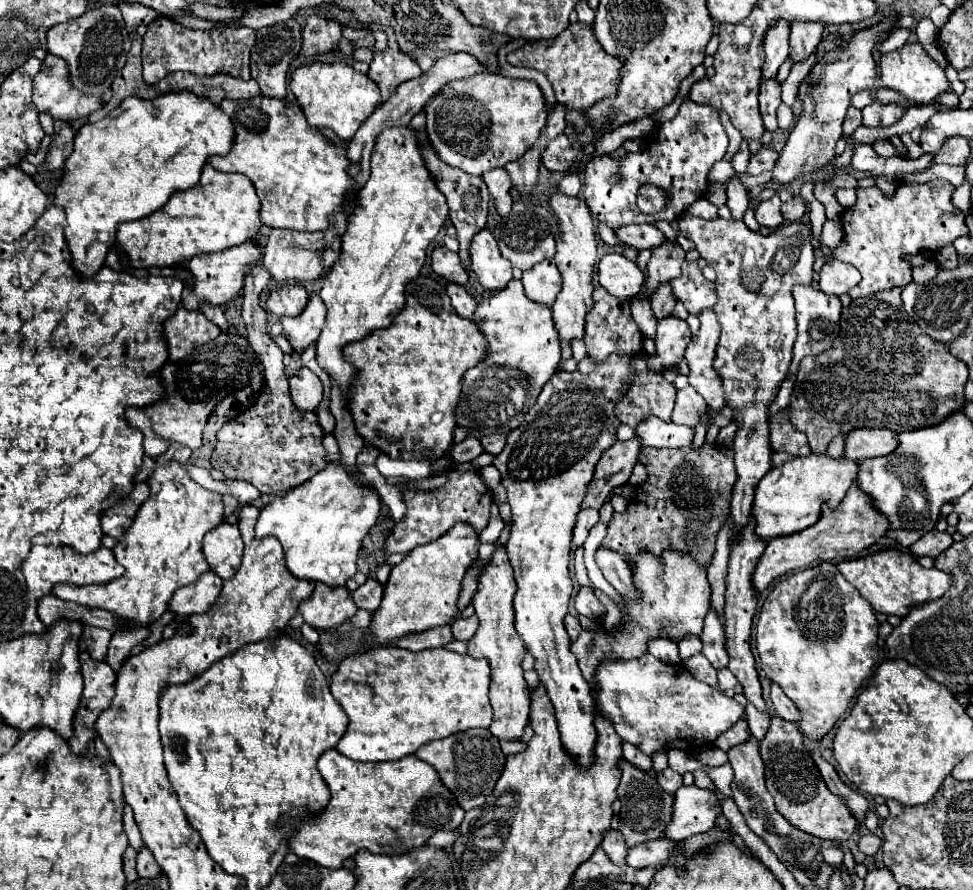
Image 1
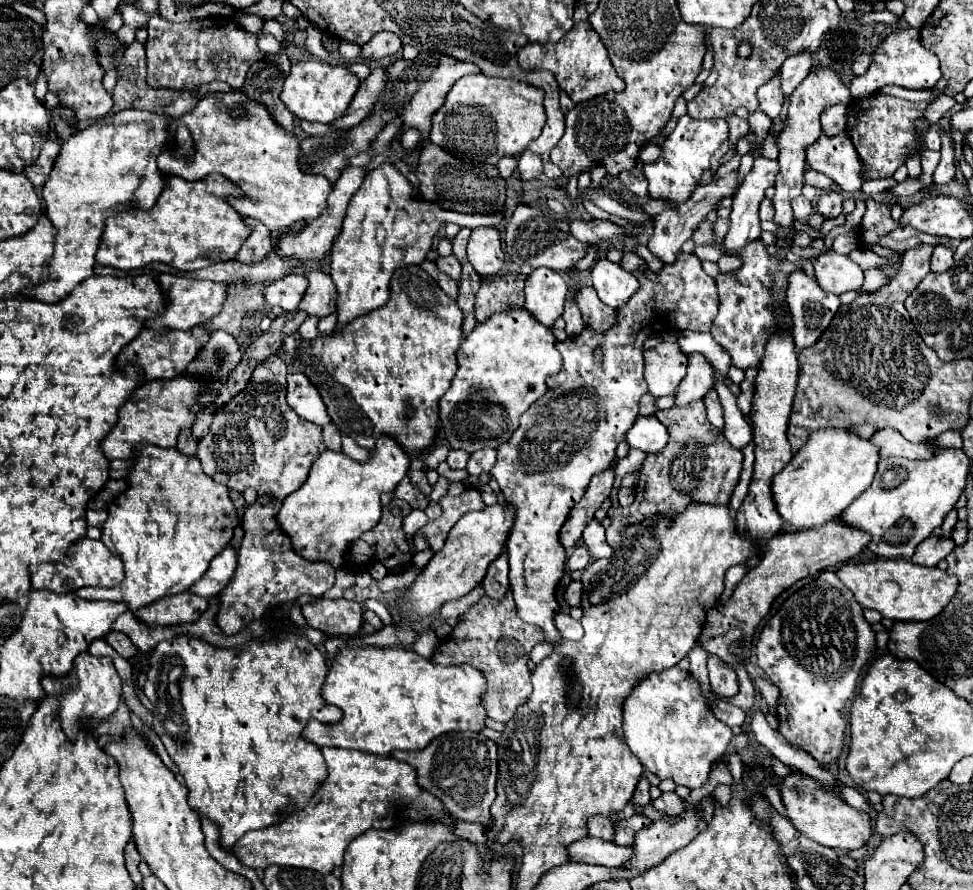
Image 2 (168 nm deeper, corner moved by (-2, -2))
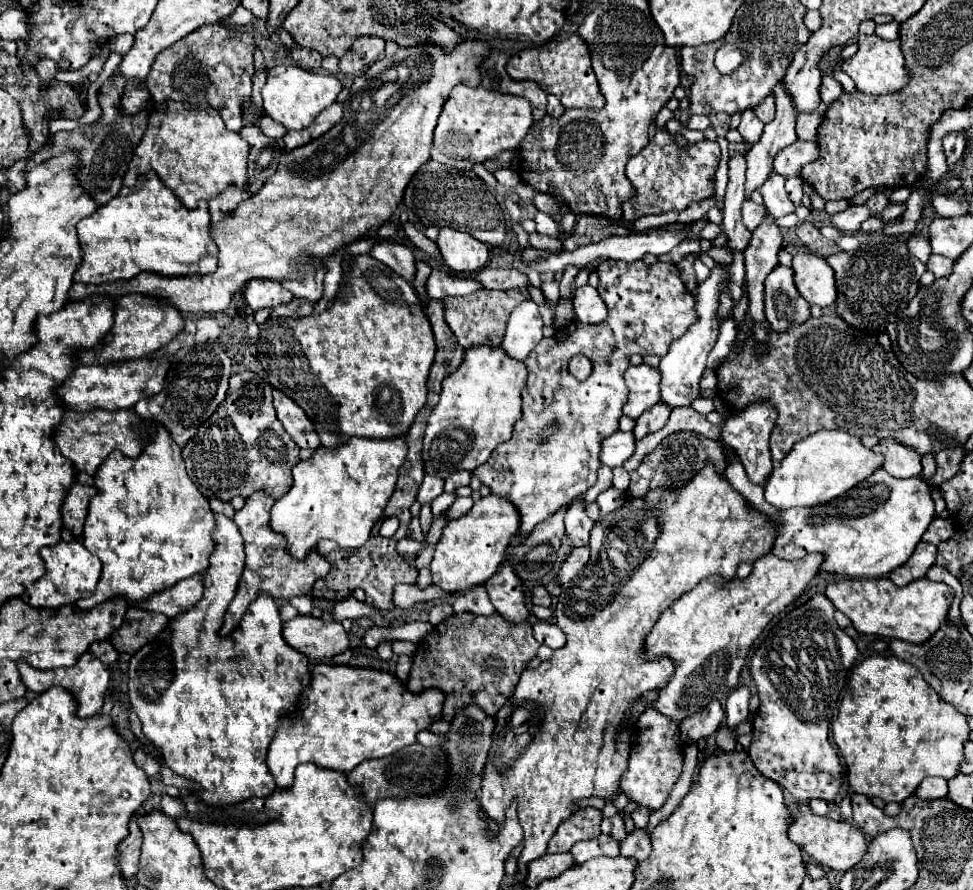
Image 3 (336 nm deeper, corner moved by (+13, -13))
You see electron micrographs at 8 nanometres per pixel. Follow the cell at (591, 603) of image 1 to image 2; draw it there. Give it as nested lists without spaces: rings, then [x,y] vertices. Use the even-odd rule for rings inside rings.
[[[574,580],[564,588],[564,600],[570,606],[580,606],[580,600],[582,600],[582,582],[580,580]]]

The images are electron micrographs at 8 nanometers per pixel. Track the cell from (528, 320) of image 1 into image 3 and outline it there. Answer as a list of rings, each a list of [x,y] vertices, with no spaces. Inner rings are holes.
[[[503,347],[465,349],[461,367],[443,383],[441,399],[429,415],[425,431],[425,439],[437,439],[445,431],[465,431],[469,435],[469,451],[461,455],[461,463],[453,467],[453,473],[461,469],[473,471],[491,457],[499,443],[511,439],[511,431],[521,419],[521,391],[525,389],[527,375],[525,363],[509,359]]]

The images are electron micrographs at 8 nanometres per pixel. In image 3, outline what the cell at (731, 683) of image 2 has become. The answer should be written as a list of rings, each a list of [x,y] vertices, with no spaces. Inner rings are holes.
[[[713,701],[709,703],[709,707],[705,707],[705,711],[699,711],[697,715],[691,715],[689,719],[685,719],[681,725],[679,725],[679,731],[681,731],[681,741],[687,741],[687,739],[701,739],[701,737],[709,737],[711,733],[715,733],[721,725],[725,717],[725,711],[721,707],[719,701]]]

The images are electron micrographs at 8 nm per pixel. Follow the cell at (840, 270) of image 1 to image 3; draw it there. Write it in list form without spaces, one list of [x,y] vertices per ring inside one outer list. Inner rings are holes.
[[[797,253],[793,257],[793,271],[795,285],[807,303],[829,307],[837,301],[835,271],[823,257],[813,253]]]

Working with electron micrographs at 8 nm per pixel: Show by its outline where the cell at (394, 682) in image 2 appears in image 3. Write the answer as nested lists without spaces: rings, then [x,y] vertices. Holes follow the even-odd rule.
[[[321,663],[313,667],[311,679],[311,691],[307,691],[301,701],[303,719],[299,723],[281,723],[281,729],[275,733],[267,753],[267,765],[277,779],[277,787],[289,787],[293,783],[293,771],[299,763],[315,763],[319,767],[349,773],[365,759],[377,759],[397,753],[401,747],[413,745],[419,731],[429,729],[435,721],[441,719],[441,707],[445,703],[445,695],[441,695],[441,691],[433,687],[423,689],[421,695],[413,695],[409,687],[401,679],[397,679],[397,675],[367,667]]]

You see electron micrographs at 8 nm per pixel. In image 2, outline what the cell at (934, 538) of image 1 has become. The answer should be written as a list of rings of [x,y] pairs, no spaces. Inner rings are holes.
[[[932,534],[928,540],[924,540],[924,544],[920,544],[920,548],[916,548],[916,554],[910,560],[918,566],[936,566],[954,550],[954,546],[956,544],[952,542],[952,538]]]

